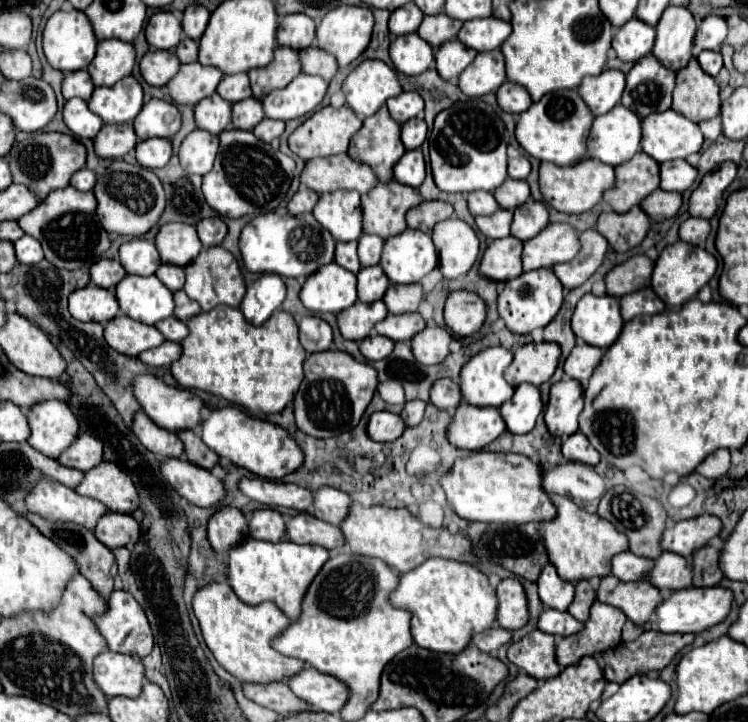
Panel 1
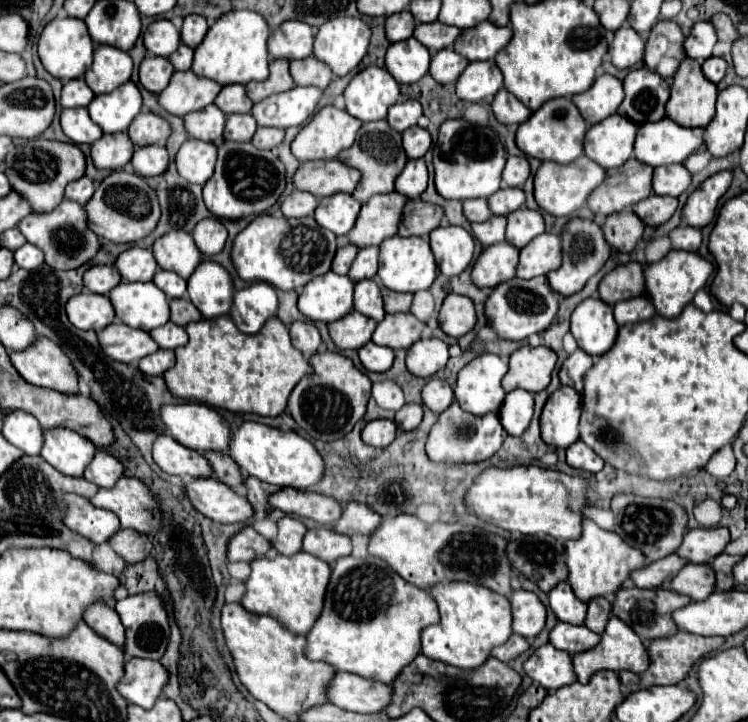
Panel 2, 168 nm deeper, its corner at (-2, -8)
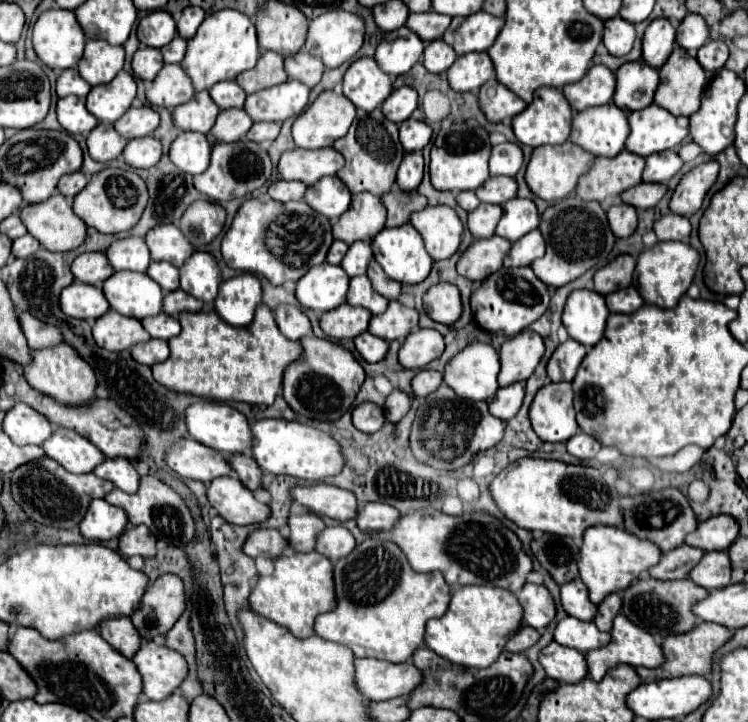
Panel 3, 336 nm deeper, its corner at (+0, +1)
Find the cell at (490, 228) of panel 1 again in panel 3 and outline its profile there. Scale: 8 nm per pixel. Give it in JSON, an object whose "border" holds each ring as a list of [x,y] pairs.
{"border":[[[480,204],[468,214],[468,230],[474,238],[492,238],[498,220],[502,218],[502,206]]]}

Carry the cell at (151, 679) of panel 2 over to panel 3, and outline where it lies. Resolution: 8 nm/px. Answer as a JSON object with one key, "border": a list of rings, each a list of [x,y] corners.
{"border":[[[154,642],[142,644],[132,660],[142,674],[144,696],[150,700],[168,698],[188,676],[184,656],[166,646],[156,646]]]}

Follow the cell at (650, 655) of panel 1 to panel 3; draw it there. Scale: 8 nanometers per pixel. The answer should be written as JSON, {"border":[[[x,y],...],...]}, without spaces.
{"border":[[[700,622],[696,624],[696,628],[688,634],[676,634],[670,636],[662,642],[662,650],[666,654],[666,664],[662,668],[636,668],[636,672],[640,674],[642,682],[652,682],[652,680],[662,680],[662,678],[676,678],[676,676],[690,676],[690,674],[710,674],[712,672],[712,660],[714,654],[720,646],[724,646],[728,640],[732,638],[732,630],[728,630],[726,626],[714,624],[714,622]]]}

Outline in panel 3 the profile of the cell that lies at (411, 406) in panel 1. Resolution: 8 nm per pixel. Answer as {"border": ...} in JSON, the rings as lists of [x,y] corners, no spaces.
{"border":[[[392,390],[390,396],[386,398],[384,402],[384,414],[386,414],[386,420],[388,422],[398,422],[406,412],[410,410],[410,398],[408,394],[404,394],[402,390]]]}

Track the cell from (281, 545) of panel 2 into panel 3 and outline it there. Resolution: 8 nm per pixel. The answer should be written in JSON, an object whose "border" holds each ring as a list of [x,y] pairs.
{"border":[[[304,514],[304,516],[290,516],[290,548],[296,552],[312,552],[316,548],[316,534],[324,530],[324,520],[316,514]]]}

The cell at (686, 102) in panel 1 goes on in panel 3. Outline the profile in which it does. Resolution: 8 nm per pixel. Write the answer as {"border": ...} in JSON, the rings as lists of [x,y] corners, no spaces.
{"border":[[[674,46],[668,62],[658,70],[660,86],[654,104],[674,116],[690,116],[700,108],[708,78],[698,60],[680,46]]]}

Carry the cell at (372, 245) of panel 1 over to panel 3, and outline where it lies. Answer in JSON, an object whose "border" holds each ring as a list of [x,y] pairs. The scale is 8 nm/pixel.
{"border":[[[354,242],[346,256],[342,258],[340,266],[346,270],[346,274],[352,278],[352,276],[360,276],[360,274],[366,274],[366,268],[368,268],[368,262],[372,258],[372,246],[368,242]]]}

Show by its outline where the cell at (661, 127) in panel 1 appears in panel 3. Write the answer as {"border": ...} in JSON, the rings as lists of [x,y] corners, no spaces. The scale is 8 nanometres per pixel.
{"border":[[[656,104],[630,112],[628,126],[630,134],[626,148],[638,156],[676,148],[688,136],[688,128],[680,128],[676,118]]]}

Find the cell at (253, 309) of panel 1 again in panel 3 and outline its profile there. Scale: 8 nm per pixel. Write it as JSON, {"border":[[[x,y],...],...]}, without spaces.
{"border":[[[238,274],[238,276],[234,276],[230,280],[224,280],[220,284],[220,294],[216,296],[214,310],[230,326],[248,326],[252,322],[254,310],[256,310],[256,306],[260,302],[262,302],[262,286],[260,286],[260,280],[254,274]]]}

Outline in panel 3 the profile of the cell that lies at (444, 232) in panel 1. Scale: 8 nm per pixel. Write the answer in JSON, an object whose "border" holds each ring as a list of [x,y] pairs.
{"border":[[[426,206],[412,214],[410,224],[422,234],[426,250],[434,260],[450,258],[460,246],[462,222],[450,206]]]}

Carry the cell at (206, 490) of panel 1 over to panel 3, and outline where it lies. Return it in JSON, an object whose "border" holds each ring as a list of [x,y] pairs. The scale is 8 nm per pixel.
{"border":[[[236,476],[212,480],[208,486],[208,500],[210,506],[216,508],[218,514],[234,526],[262,524],[270,518],[270,506],[258,502]]]}

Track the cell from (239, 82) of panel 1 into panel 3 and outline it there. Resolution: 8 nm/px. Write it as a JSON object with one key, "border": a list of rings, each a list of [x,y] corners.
{"border":[[[234,80],[218,82],[216,86],[210,88],[210,96],[220,110],[224,110],[224,108],[244,108],[244,100],[246,100],[246,92]]]}

